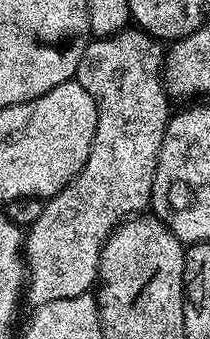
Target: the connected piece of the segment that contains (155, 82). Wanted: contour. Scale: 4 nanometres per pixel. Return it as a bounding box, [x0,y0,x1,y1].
[26,27,170,301]

